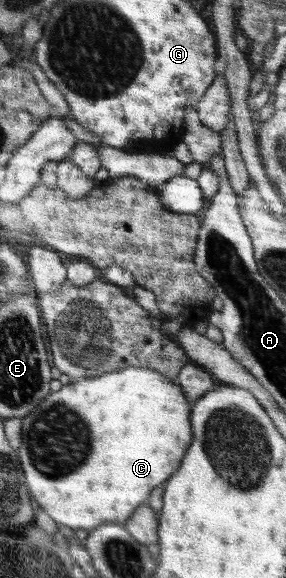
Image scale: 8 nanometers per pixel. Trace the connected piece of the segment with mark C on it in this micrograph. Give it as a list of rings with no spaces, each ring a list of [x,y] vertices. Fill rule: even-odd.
[[[128,367],[124,371],[114,371],[114,373],[104,375],[104,377],[82,379],[82,381],[76,381],[76,383],[64,385],[56,393],[50,393],[30,415],[21,419],[22,445],[20,445],[20,451],[17,454],[23,467],[26,485],[32,501],[35,505],[41,506],[56,523],[62,523],[62,525],[74,527],[74,529],[92,531],[102,524],[124,523],[134,513],[136,507],[146,503],[150,492],[160,484],[164,485],[167,479],[170,479],[170,476],[175,473],[176,468],[180,467],[181,459],[184,459],[184,453],[186,453],[186,449],[192,441],[191,407],[192,403],[186,399],[182,388],[176,381],[164,377],[161,373],[149,367]],[[56,427],[58,427],[58,481],[56,481]]]

